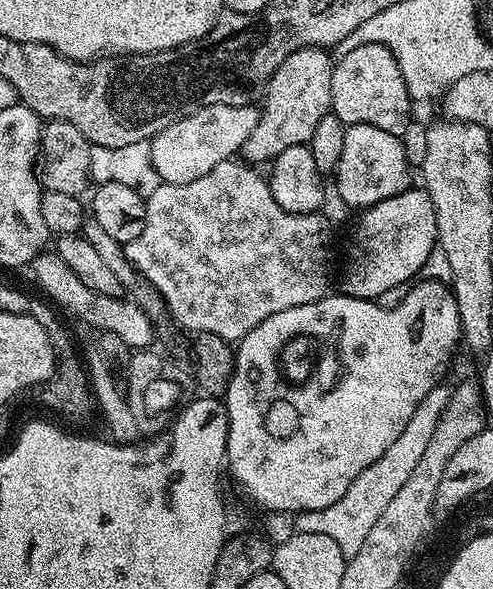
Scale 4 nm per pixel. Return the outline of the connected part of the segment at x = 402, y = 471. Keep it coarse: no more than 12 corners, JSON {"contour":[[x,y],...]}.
{"contour":[[427,392],[399,440],[327,508],[296,515],[296,533],[331,536],[345,559],[407,484],[447,408]]}

